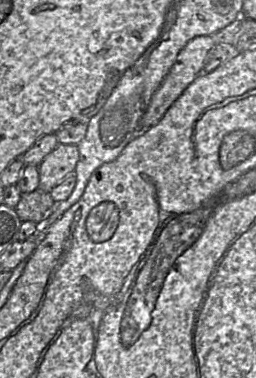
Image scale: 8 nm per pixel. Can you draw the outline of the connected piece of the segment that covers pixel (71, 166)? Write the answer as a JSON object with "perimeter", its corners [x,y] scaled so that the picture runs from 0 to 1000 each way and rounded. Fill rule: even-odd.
{"perimeter":[[[227,378],[148,439],[148,497],[195,508],[270,458],[293,452],[305,423],[309,397],[297,381]]]}

